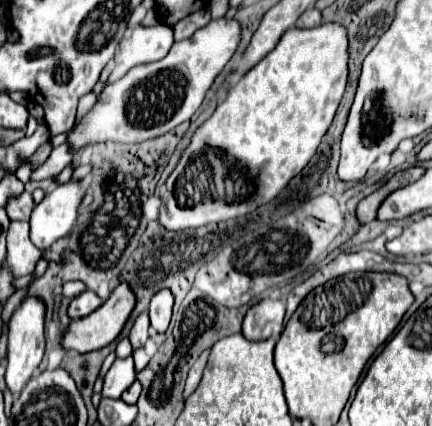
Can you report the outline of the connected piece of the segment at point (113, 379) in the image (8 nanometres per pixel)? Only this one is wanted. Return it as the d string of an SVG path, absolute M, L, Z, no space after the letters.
M132 356L124 360L114 360L112 368L108 370L104 378L104 388L102 388L102 398L120 398L122 392L136 380L134 372L134 360Z

